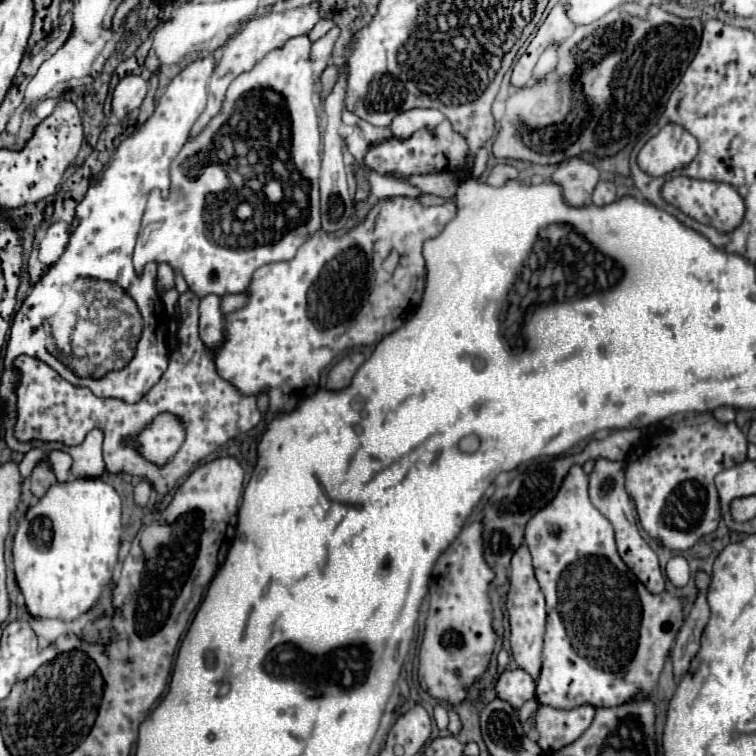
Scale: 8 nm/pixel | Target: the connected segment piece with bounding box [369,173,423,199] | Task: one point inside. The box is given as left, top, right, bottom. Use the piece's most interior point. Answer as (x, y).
(380, 187)

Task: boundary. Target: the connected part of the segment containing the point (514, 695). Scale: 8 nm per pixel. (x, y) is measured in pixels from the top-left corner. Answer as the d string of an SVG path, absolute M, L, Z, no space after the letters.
M509 669L497 681L497 697L509 701L515 709L519 709L525 701L535 695L535 681L523 669Z

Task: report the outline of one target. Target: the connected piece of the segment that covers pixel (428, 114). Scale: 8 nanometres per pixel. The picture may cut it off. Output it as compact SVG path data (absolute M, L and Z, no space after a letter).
M409 109L409 111L399 113L391 121L391 131L393 131L393 137L407 139L407 137L411 137L415 131L419 131L423 127L433 129L443 119L445 119L445 115L441 111L437 111L437 109Z

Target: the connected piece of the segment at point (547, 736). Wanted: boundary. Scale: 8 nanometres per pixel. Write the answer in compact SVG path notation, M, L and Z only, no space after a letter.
M539 705L535 713L535 723L539 731L539 747L543 751L557 751L565 745L573 743L583 735L583 731L591 725L595 715L595 707L579 705L575 709L555 709L549 705Z

